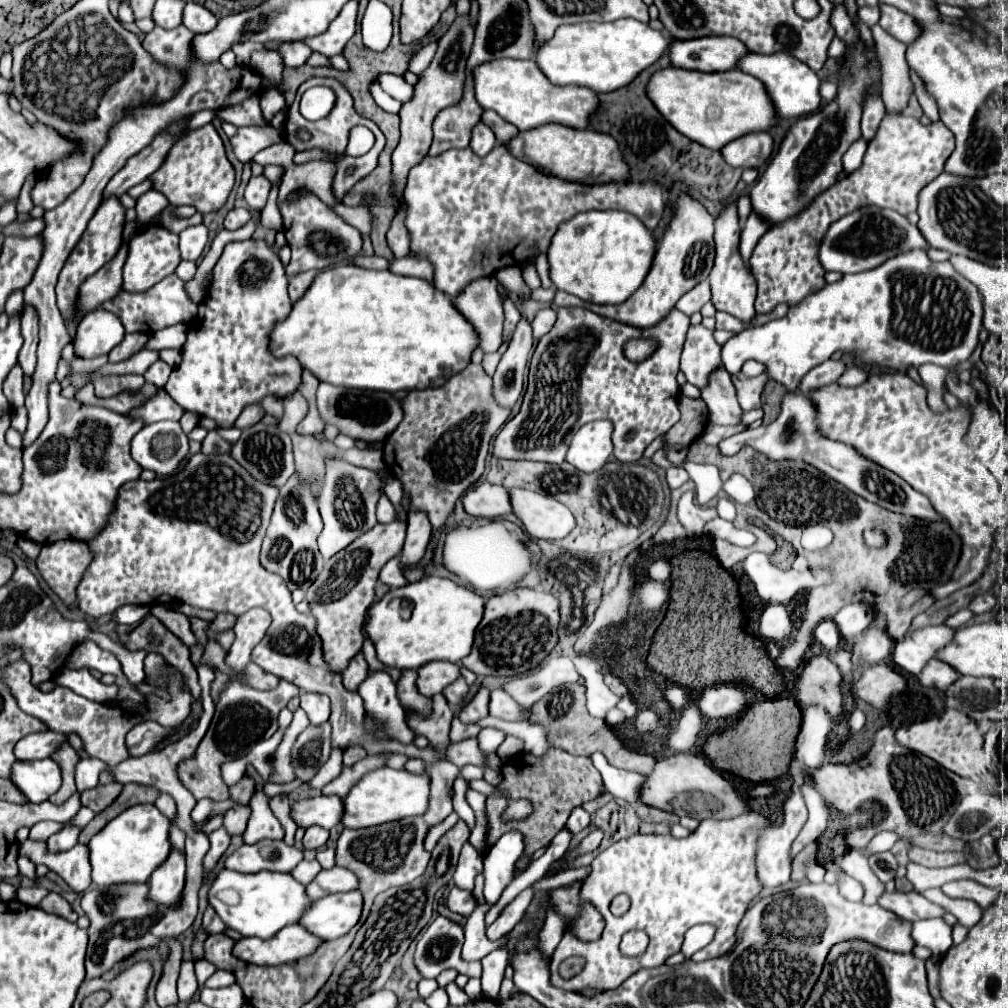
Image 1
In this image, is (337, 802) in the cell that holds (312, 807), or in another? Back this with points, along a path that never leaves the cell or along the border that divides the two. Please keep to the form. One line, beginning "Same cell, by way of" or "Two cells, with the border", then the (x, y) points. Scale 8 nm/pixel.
Same cell, by way of (324, 806)

